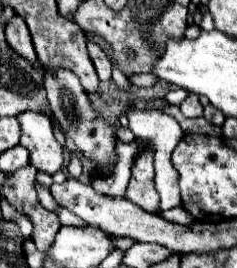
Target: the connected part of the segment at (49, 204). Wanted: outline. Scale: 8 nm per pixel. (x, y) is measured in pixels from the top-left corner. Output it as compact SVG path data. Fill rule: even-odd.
M35 184L35 190L37 190L37 194L39 194L39 202L47 208L47 210L51 210L51 212L55 212L57 208L59 208L59 204L51 198L51 194L49 194L49 188L43 188L41 184Z

